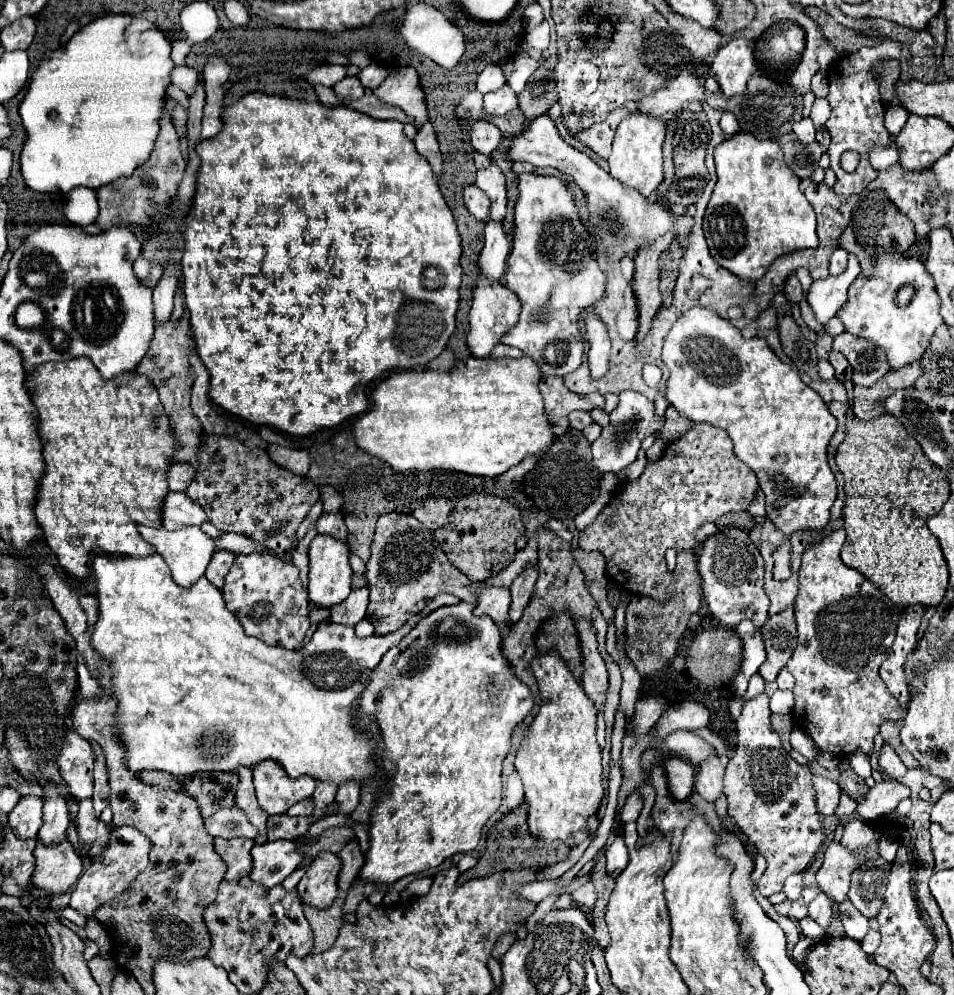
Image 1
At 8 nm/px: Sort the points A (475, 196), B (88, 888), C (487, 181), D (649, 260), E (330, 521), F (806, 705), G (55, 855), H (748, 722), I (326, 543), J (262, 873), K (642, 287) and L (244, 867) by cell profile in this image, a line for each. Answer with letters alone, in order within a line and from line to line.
A
B
C
D K
E
F
G
H
I
J
L

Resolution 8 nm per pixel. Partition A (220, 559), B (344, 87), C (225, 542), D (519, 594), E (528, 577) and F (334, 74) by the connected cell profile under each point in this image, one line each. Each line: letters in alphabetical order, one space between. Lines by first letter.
A
B
C
D E
F

